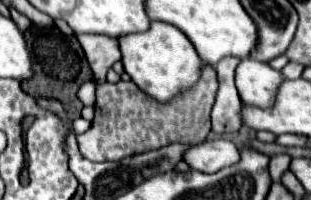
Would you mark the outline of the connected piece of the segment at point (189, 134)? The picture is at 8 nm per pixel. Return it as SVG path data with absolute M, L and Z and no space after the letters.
M204 66L202 70L202 80L186 94L170 100L168 104L160 104L154 98L146 96L134 82L118 82L118 84L98 84L96 90L96 116L92 126L78 136L78 144L80 144L80 152L84 158L92 160L92 162L106 162L106 160L122 160L126 156L132 154L140 154L146 150L156 150L162 148L166 144L174 144L174 142L188 142L188 144L200 144L202 140L206 140L208 132L210 132L210 110L216 98L216 90L218 90L218 82L216 82L216 72L212 66Z

